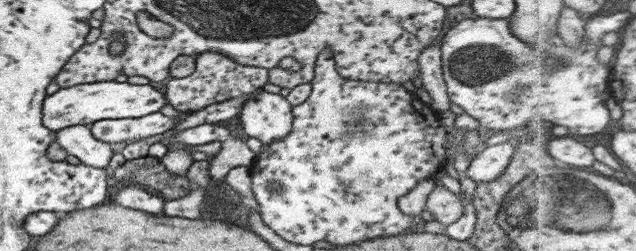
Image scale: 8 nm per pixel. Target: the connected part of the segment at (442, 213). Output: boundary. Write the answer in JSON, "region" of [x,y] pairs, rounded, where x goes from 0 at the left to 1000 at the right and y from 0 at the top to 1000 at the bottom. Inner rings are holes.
{"region":[[[684,745],[671,793],[668,841],[684,861],[698,904],[715,888],[731,849],[730,809],[719,773],[709,769],[700,745]]]}

